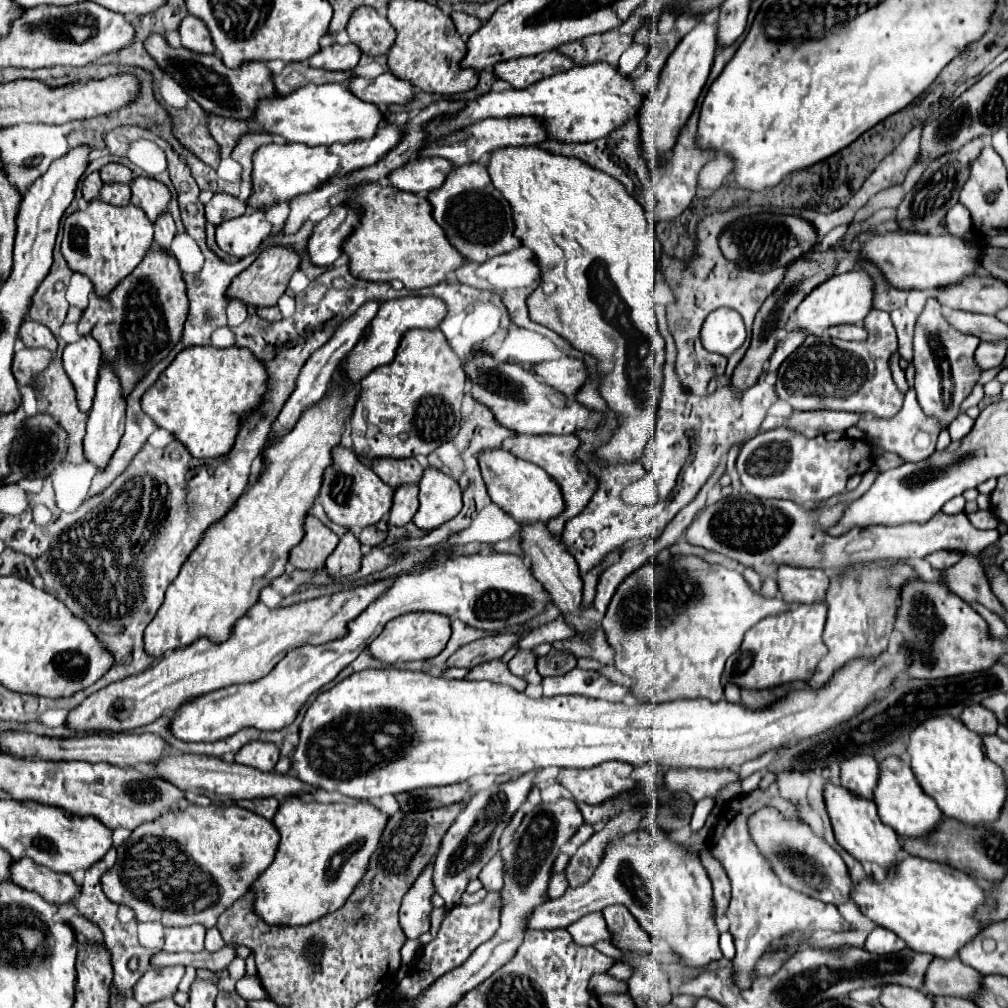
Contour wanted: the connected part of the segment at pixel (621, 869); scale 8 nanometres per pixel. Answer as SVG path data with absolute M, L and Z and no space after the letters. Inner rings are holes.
M636 830L610 840L594 876L580 888L568 888L560 898L536 908L528 928L568 928L588 912L622 904L650 936L666 940L686 968L704 968L720 960L718 928L714 924L712 884L696 852L682 848L664 830Z

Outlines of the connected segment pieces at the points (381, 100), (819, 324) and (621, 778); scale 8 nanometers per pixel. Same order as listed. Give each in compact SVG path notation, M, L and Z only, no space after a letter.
M384 72L378 78L362 78L354 76L348 82L350 92L356 92L360 100L372 102L376 106L380 104L408 104L414 98L414 88L406 80L396 78L390 72Z
M866 270L836 274L804 298L804 302L788 320L786 330L790 332L794 328L800 328L804 332L820 336L828 326L834 324L860 324L872 308L874 308L874 280Z
M610 760L598 764L596 768L562 768L556 780L570 790L576 802L598 804L618 796L624 790L630 790L636 784L628 778L630 772L630 764Z

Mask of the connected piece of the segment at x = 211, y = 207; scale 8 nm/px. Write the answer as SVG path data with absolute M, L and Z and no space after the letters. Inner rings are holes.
M214 194L212 200L204 206L204 210L206 210L206 220L216 226L224 220L242 216L246 212L246 202L230 194Z

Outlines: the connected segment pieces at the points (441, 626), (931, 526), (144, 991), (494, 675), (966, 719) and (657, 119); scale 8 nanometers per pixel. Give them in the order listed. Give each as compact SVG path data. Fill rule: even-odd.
M408 612L404 616L398 616L396 620L388 622L382 630L382 634L368 646L370 654L378 658L384 664L396 664L396 662L410 662L410 660L428 660L444 650L448 644L448 636L452 634L450 628L452 620L448 616L440 616L438 612Z
M746 490L734 492L716 504L698 512L694 522L686 530L690 544L704 546L712 552L738 560L744 566L754 568L760 574L774 576L778 566L806 566L806 568L840 568L866 560L912 560L924 558L938 550L954 550L980 554L986 546L1000 538L998 530L978 530L970 524L964 512L948 516L938 512L926 524L900 524L900 526L868 526L852 528L846 534L830 536L828 530L840 522L840 516L848 508L846 502L834 506L804 508L790 500L766 500L748 494Z
M168 966L168 968L150 968L138 984L134 984L134 1000L140 1004L152 1004L162 998L170 998L180 978L184 976L182 966Z
M490 660L490 662L474 666L466 674L466 680L490 680L496 684L506 684L506 686L520 690L520 692L524 692L524 688L526 688L526 682L522 678L514 676L502 660Z
M970 704L960 720L964 722L966 728L974 730L974 732L980 732L980 734L988 734L988 732L996 732L998 728L998 720L996 720L996 714L990 712L988 708L984 708L982 704Z
M700 20L696 24L696 28L678 42L678 46L674 48L674 52L670 54L670 58L662 70L656 90L646 96L646 100L638 112L638 122L642 128L644 158L650 164L654 164L660 158L660 154L666 154L674 146L680 128L686 124L688 116L692 114L696 100L708 80L716 48L718 48L716 22L708 24L708 22Z

